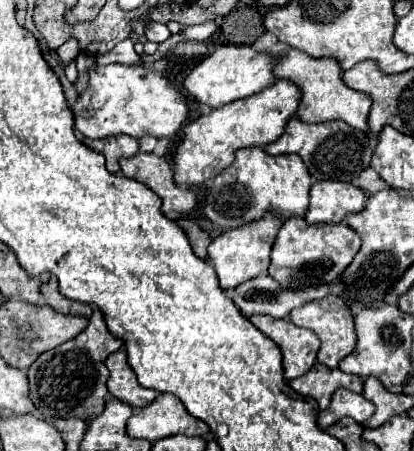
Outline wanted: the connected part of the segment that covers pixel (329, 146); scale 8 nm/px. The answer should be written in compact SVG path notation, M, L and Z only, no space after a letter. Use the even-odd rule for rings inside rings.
M292 117L288 121L282 137L278 141L266 145L264 151L270 155L298 153L314 179L336 179L336 181L352 183L364 169L370 167L372 141L366 133L352 129L344 121L328 121L328 123L310 125L298 117Z

